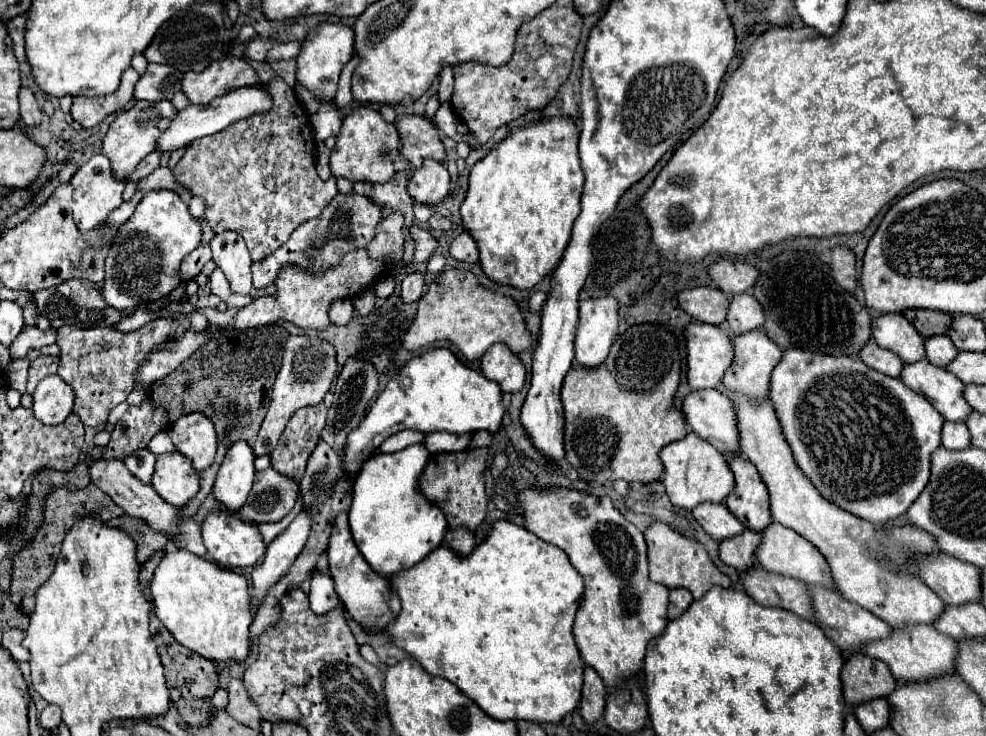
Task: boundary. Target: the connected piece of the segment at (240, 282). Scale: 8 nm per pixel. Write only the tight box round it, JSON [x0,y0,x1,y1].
[210,232,252,296]

